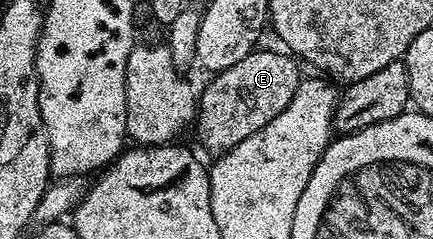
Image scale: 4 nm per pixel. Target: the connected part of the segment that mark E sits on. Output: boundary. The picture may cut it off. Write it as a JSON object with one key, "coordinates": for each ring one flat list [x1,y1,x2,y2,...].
{"coordinates":[[259,47,233,67,216,72,210,78,212,81,204,89,202,87,198,94,197,124,199,123,199,141,211,155,228,153,233,147,237,147,237,143,241,143,241,139,249,139,249,135,261,131,265,123,277,119,277,115,281,115,281,111,289,107,289,99,293,99,301,80,298,64,300,62,286,52,274,53,271,49]]}

